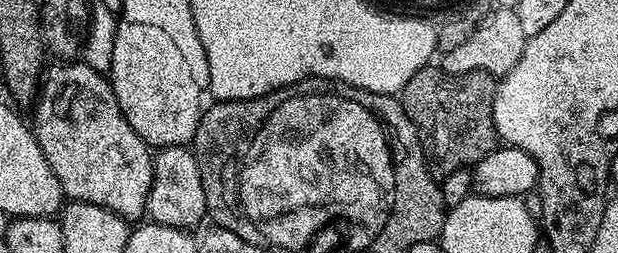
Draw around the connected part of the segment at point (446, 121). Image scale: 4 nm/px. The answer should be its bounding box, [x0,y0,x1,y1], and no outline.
[399,65,499,181]

